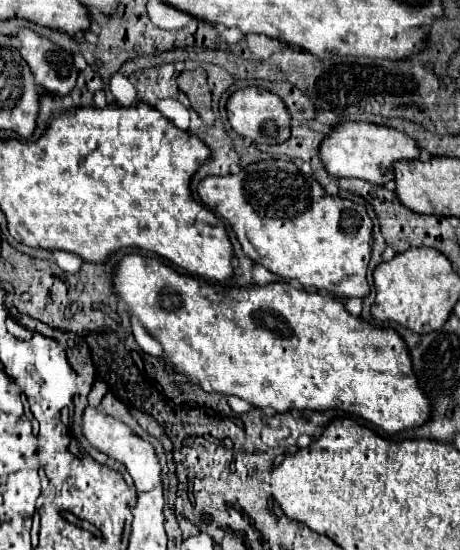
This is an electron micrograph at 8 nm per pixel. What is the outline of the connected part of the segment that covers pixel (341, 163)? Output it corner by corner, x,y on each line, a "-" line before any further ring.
341,122
331,128
331,132
323,138
319,144
319,160
325,166
327,174
333,178
359,178
367,180
371,184
385,184
387,180
393,180
393,162
395,160
415,160
419,158
419,148
417,144
403,132
379,124
369,124
369,122

